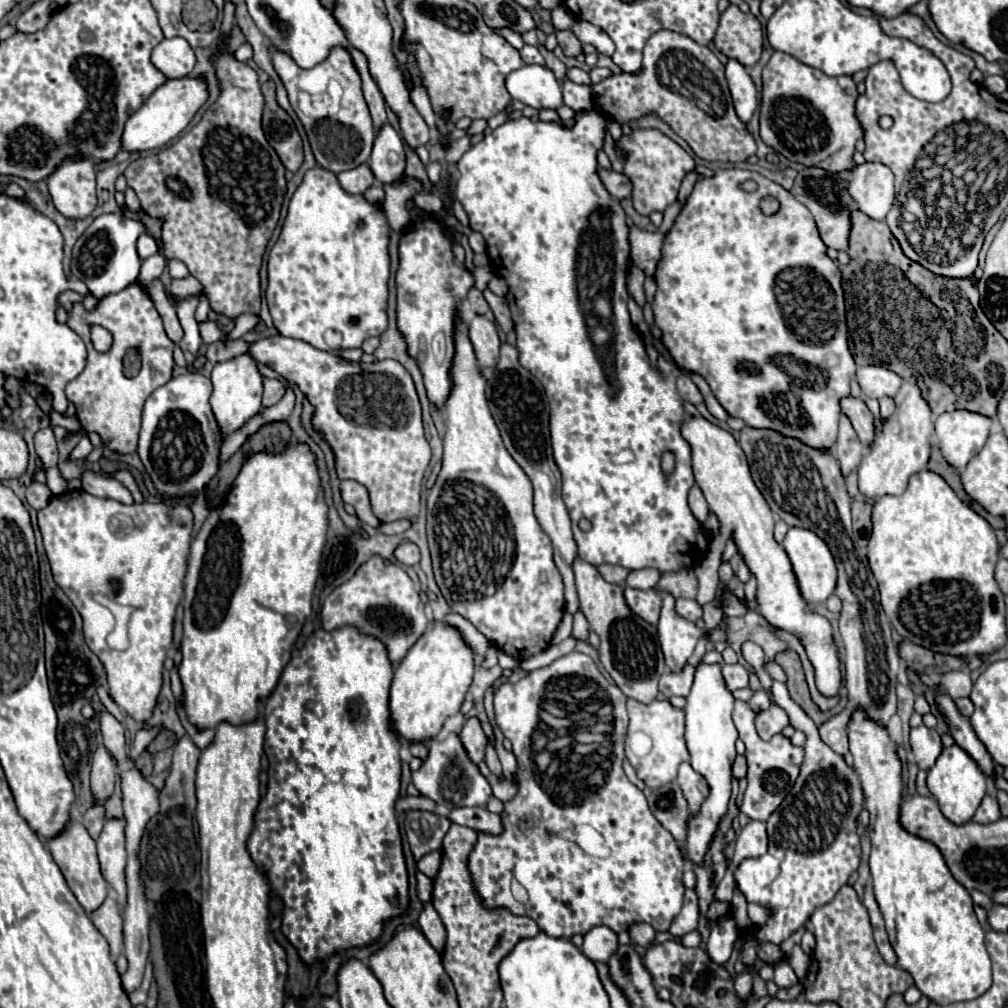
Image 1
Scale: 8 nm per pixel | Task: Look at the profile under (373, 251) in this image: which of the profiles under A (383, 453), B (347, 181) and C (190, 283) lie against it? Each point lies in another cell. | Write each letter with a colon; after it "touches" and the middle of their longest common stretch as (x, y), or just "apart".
A: touches (306, 343)
B: touches (344, 189)
C: apart

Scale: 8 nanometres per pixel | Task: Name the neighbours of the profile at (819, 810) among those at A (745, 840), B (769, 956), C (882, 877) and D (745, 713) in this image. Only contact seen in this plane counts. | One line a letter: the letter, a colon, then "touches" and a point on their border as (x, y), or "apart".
A: touches (763, 853)
B: touches (761, 944)
C: touches (859, 780)
D: touches (792, 786)

